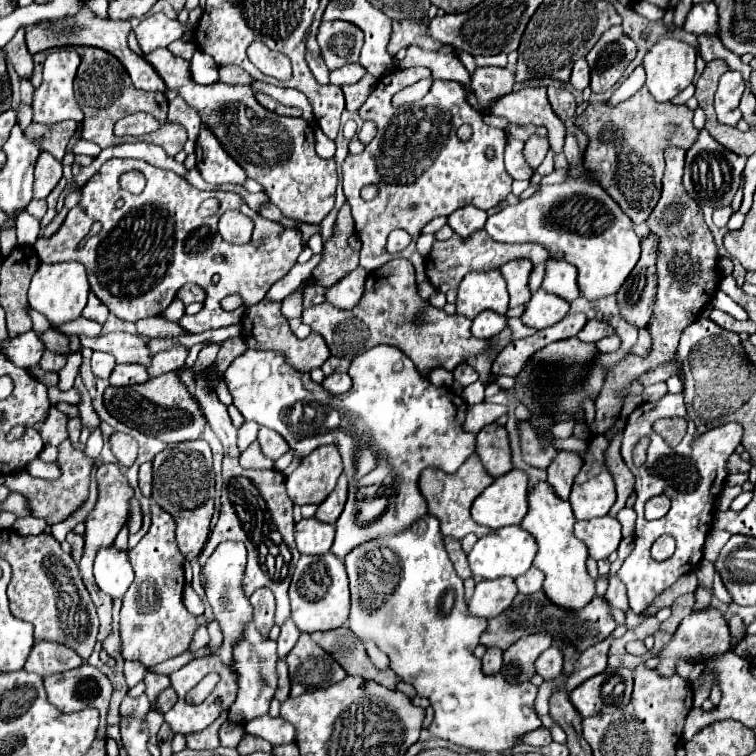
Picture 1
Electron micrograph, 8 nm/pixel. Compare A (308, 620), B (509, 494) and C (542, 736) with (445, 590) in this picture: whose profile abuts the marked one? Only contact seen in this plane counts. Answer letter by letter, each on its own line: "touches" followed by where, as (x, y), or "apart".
A: touches (348, 589)
B: apart
C: touches (529, 732)

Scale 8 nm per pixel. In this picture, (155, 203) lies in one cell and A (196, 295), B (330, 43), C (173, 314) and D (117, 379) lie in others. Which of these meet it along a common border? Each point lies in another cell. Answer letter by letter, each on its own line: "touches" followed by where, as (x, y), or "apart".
A: touches (195, 283)
B: apart
C: touches (168, 305)
D: apart

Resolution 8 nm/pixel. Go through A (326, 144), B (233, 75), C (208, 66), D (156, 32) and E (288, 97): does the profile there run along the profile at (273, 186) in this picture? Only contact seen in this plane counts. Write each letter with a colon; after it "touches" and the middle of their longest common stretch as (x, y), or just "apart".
A: touches (315, 149)
B: touches (235, 84)
C: touches (198, 83)
D: touches (154, 49)
E: touches (307, 121)

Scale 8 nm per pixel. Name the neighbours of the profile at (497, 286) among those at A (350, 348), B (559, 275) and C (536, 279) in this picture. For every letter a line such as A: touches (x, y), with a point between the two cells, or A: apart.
A: touches (464, 316)
B: apart
C: apart

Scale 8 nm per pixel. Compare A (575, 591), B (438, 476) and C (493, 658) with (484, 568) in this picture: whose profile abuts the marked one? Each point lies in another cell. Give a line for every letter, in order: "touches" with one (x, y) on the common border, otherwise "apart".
A: touches (535, 541)
B: touches (485, 534)
C: apart

